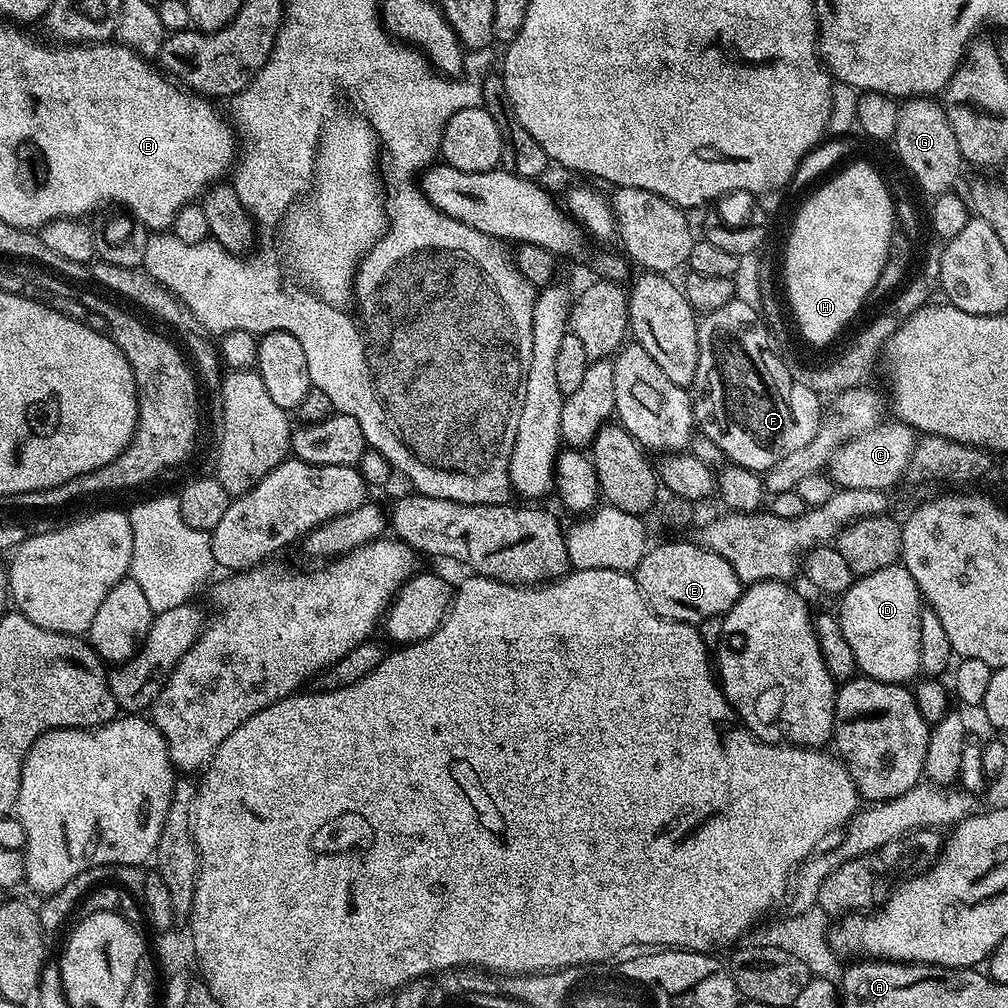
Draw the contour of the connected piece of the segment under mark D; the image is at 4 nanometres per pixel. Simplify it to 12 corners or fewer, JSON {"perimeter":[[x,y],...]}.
{"perimeter":[[897,562],[853,579],[838,619],[870,680],[917,679],[922,597]]}

